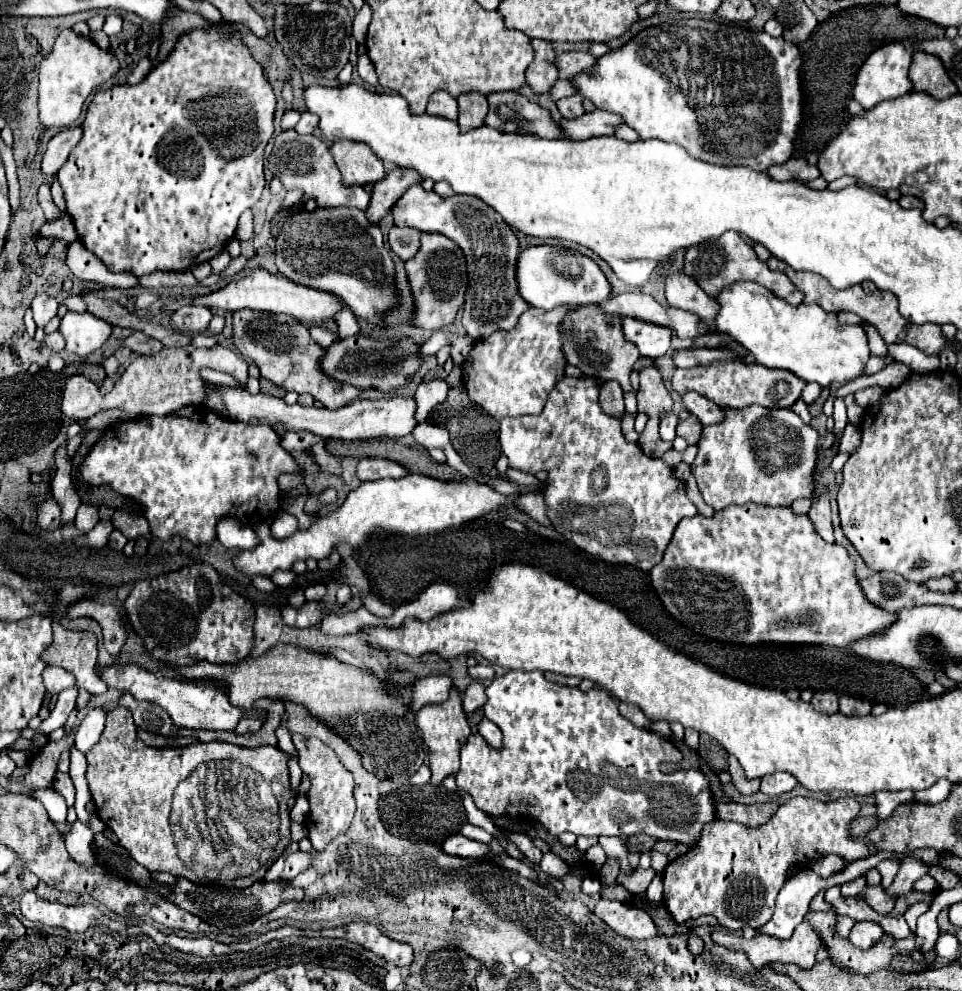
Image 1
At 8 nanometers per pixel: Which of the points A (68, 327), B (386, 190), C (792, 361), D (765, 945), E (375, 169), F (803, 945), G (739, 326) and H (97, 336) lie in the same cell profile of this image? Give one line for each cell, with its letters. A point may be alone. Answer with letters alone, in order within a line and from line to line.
A H
B
C G
D F
E

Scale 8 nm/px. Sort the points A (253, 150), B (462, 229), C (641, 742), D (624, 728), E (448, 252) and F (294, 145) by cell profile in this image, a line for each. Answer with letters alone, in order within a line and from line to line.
A
B
C D
E
F

